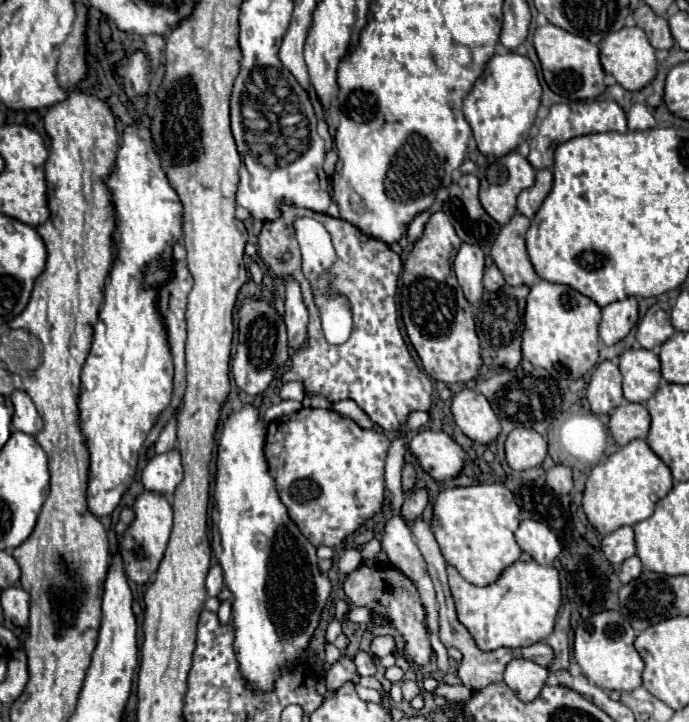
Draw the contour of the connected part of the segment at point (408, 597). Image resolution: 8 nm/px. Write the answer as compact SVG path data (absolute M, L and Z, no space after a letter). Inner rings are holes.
M361 566L361 568L357 568L357 572L347 576L345 594L347 594L347 598L353 606L367 606L369 610L379 612L385 618L389 618L393 628L397 628L405 638L403 656L409 662L415 662L417 666L425 666L429 662L433 648L431 648L431 644L427 640L427 634L423 630L425 612L423 612L423 606L421 606L421 600L419 600L419 592L407 576L403 576L399 570L389 568L389 566L379 566L379 568ZM383 580L393 580L393 584L385 586Z

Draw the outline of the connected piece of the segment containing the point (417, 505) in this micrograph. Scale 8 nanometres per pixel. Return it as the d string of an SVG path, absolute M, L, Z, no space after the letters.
M413 490L411 494L407 494L405 496L405 502L403 502L403 506L401 506L401 516L403 516L403 520L405 522L413 522L413 520L417 520L421 514L423 514L423 510L425 510L425 506L427 506L427 490Z

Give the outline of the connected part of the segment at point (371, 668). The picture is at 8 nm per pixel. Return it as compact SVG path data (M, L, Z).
M357 652L355 658L353 658L353 662L360 676L374 676L377 672L373 656L367 654L367 652Z

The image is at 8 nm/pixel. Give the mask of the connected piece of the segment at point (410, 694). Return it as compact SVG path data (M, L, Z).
M405 680L401 688L403 688L403 698L405 698L407 702L411 702L415 696L421 694L421 688L419 688L419 684L417 684L415 680Z

